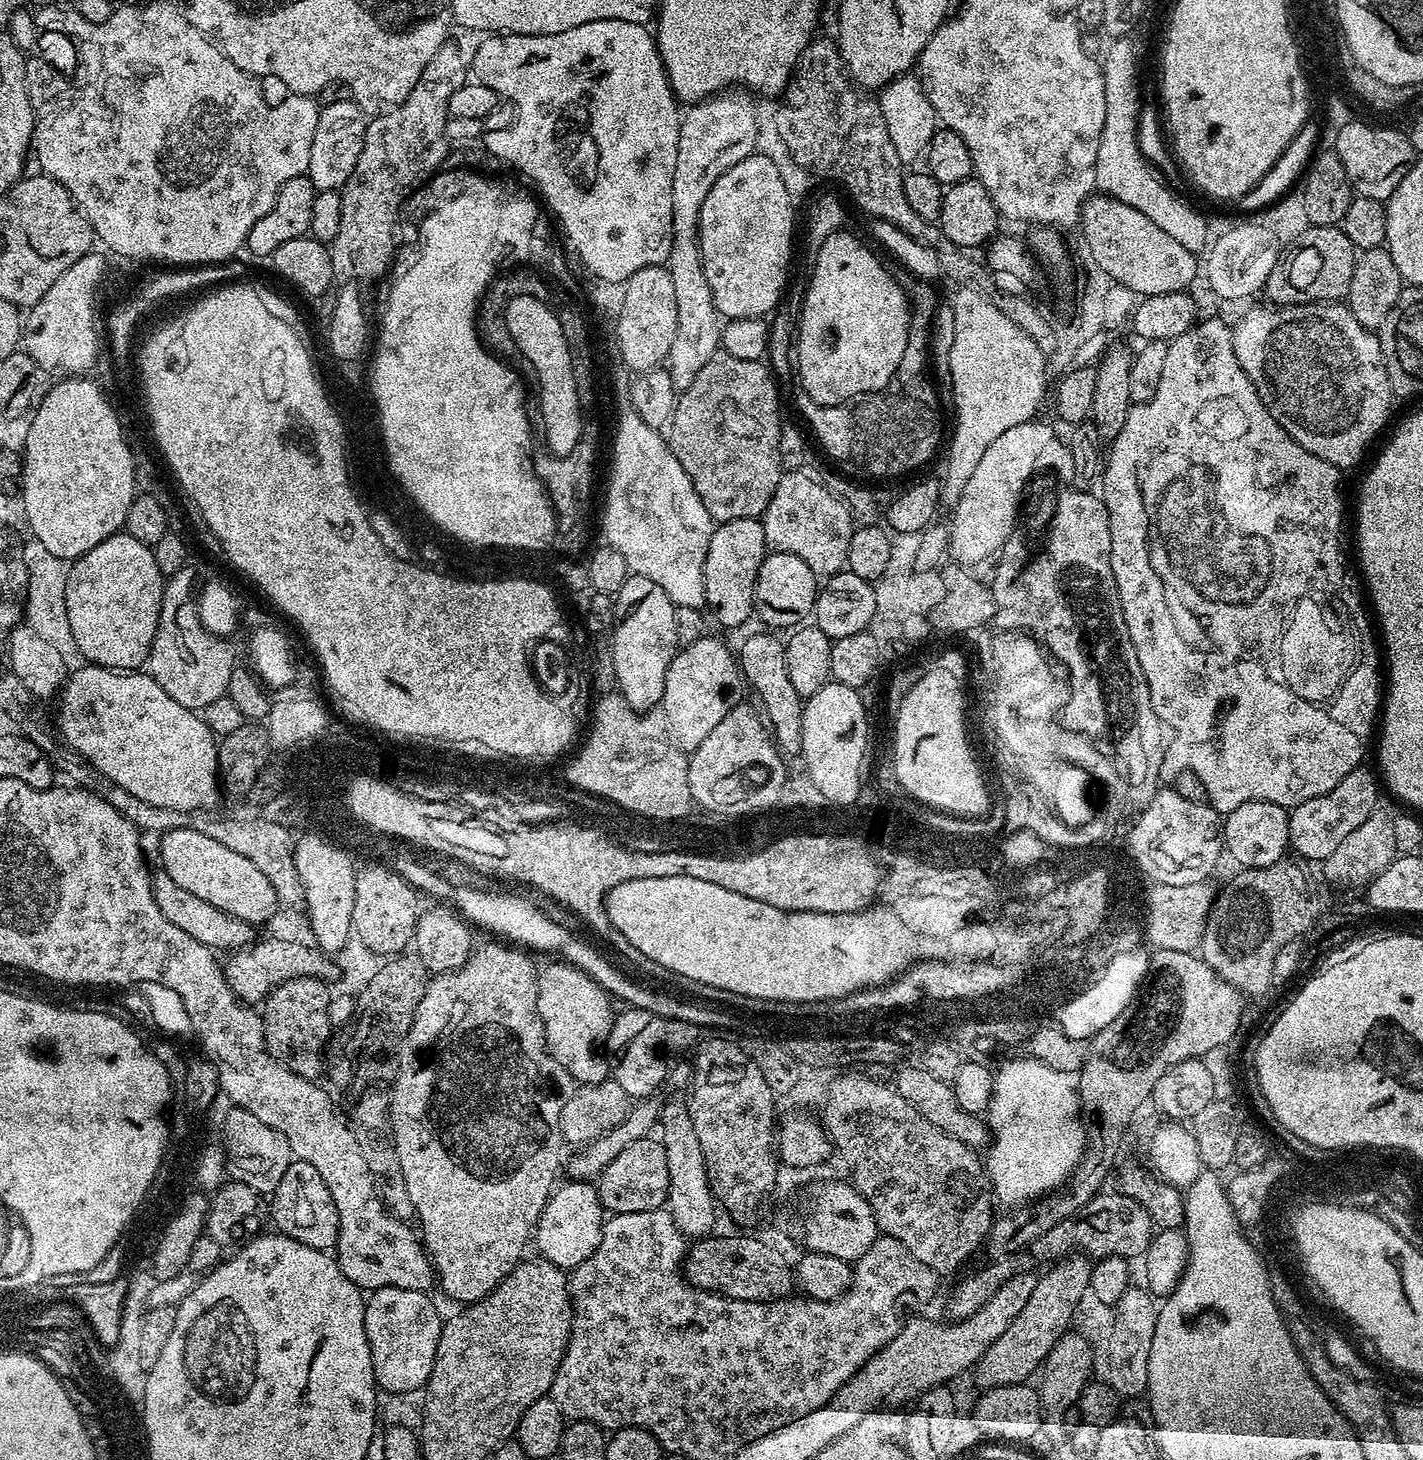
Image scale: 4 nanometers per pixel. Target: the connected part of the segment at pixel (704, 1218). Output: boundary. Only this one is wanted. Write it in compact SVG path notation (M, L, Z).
M667 1102L661 1107L658 1126L662 1134L660 1141L666 1151L666 1166L669 1167L670 1186L668 1187L667 1208L674 1218L675 1225L688 1238L701 1238L711 1235L716 1222L718 1206L712 1188L708 1184L705 1159L702 1158L701 1143L695 1133L693 1119L683 1102Z

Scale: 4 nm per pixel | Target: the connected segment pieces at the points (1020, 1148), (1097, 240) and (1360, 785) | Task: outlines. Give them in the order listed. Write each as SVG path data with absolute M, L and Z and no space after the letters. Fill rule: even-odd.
M1027 1058L1028 1060L1012 1060L1004 1062L1001 1066L1001 1074L996 1077L994 1082L994 1090L992 1091L992 1101L986 1113L986 1123L990 1133L990 1143L987 1145L986 1153L983 1157L982 1163L987 1171L990 1181L990 1187L994 1193L995 1199L1001 1200L1004 1204L1012 1204L1008 1206L1024 1206L1029 1202L1035 1202L1045 1194L1052 1194L1061 1186L1067 1185L1070 1177L1075 1173L1079 1163L1084 1158L1086 1151L1086 1136L1084 1140L1084 1124L1080 1121L1082 1117L1082 1105L1078 1099L1077 1089L1074 1087L1065 1073L1052 1069L1050 1066L1043 1064L1042 1061L1035 1058Z
M1098 192L1089 196L1083 204L1078 221L1081 227L1082 236L1092 258L1093 267L1103 270L1109 274L1120 285L1130 289L1136 296L1145 297L1154 294L1168 294L1182 292L1190 288L1190 284L1200 274L1200 262L1195 253L1192 253L1184 246L1179 245L1166 230L1161 230L1146 214L1140 210L1128 206L1124 202L1118 202L1112 196Z
M1368 766L1349 768L1342 782L1334 786L1334 790L1326 794L1318 794L1318 798L1310 798L1289 811L1290 838L1288 842L1291 851L1297 852L1295 853L1297 857L1305 856L1305 858L1300 858L1305 861L1316 860L1316 862L1330 858L1330 854L1334 854L1334 849L1357 826L1362 826L1362 822L1366 822L1366 818L1370 818L1372 812L1377 811L1379 804L1376 803L1380 800L1381 785L1378 783L1377 773L1373 772L1368 769ZM1376 780L1378 785L1376 785Z

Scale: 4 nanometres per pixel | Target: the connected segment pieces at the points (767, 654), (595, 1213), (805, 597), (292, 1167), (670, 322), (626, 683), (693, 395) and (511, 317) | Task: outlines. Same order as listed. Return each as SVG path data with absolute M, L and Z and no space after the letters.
M760 630L753 636L748 636L738 648L738 663L747 687L756 691L760 699L759 707L764 707L763 715L766 717L770 735L776 741L777 747L783 753L799 753L802 746L802 714L804 713L804 701L794 691L793 684L786 674L786 654L784 653L784 640L779 635L768 630Z
M579 1178L568 1183L572 1184L561 1183L548 1197L534 1229L534 1244L540 1247L539 1255L565 1270L577 1268L579 1264L586 1262L586 1258L590 1258L590 1254L594 1254L602 1227L602 1209L597 1185Z
M769 551L758 570L758 578L754 586L754 612L760 616L761 625L772 630L784 628L792 630L803 625L813 615L816 607L818 578L802 558L794 558L794 554Z
M293 1159L286 1166L282 1180L270 1194L272 1200L272 1220L276 1223L275 1231L282 1236L289 1236L311 1248L332 1250L336 1246L338 1234L338 1210L334 1206L334 1198L330 1198L330 1190L326 1190L326 1182L322 1182L322 1174L310 1166L310 1162Z
M646 266L625 288L624 299L619 305L623 315L620 326L621 344L628 357L626 369L632 374L643 374L659 368L667 361L678 327L677 299L671 274L664 266Z
M629 575L616 593L615 607L622 614L612 629L612 657L616 688L636 712L651 713L666 690L666 670L676 656L676 610L666 591L649 578Z
M723 350L716 351L695 375L688 389L679 393L676 409L666 428L669 449L678 458L679 465L686 470L698 498L716 522L763 517L782 475L778 454L778 438L782 427L780 392L766 365L759 360L734 358Z
M529 296L514 298L506 306L502 328L512 328L512 336L516 336L520 348L524 348L522 352L528 352L523 363L528 368L535 366L536 372L540 372L537 389L542 392L542 414L544 424L548 424L550 447L556 448L556 452L568 452L568 448L572 448L572 440L576 440L578 418L582 415L582 391L576 385L570 371L570 346L566 340L564 327L557 309L552 309L550 305L548 300Z

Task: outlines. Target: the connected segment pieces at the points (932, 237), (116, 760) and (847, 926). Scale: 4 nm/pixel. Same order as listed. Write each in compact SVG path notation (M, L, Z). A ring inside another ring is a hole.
M813 39L796 64L796 71L782 93L780 109L776 112L776 132L780 135L785 150L792 155L793 162L824 180L837 180L856 199L856 204L862 211L869 212L876 220L892 223L901 228L914 242L934 250L938 256L941 273L945 277L948 275L954 283L960 284L956 286L975 286L980 290L988 290L994 278L989 265L983 259L975 260L971 251L955 245L940 228L939 223L922 218L922 214L914 214L910 202L906 202L906 168L900 163L894 150L894 142L890 142L890 130L886 126L886 118L882 118L879 99L875 95L865 94L853 84L848 69L844 66L839 43L835 39L820 39Z
M89 663L83 667L65 679L58 693L60 709L56 712L56 724L64 743L110 778L110 782L122 786L122 790L130 790L134 798L150 802L150 806L166 806L179 812L208 810L222 796L222 785L218 775L218 740L203 719L193 709L178 706L147 671L100 668Z
M666 874L662 878L638 878L614 886L606 897L609 921L648 959L661 964L665 973L677 972L709 989L715 984L755 996L784 997L791 1001L812 997L850 995L885 985L917 963L912 932L883 914L853 916L848 912L787 912L722 890L714 882Z

